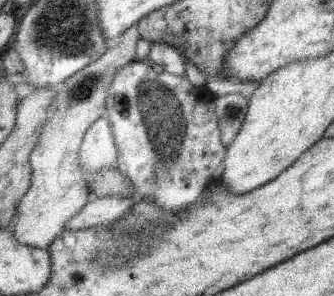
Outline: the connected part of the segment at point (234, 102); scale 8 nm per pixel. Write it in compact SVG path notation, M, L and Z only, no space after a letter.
M232 93L214 97L215 114L220 144L226 148L235 138L243 122L249 99L244 93Z

